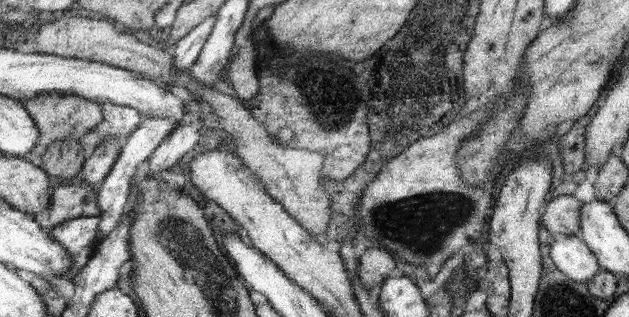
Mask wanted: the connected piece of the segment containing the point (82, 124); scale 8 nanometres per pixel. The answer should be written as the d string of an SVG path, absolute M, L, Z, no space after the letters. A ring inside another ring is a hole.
M45 92L37 98L26 99L24 105L39 126L42 137L39 139L39 144L47 147L41 157L41 168L47 170L57 183L71 182L72 178L83 170L88 160L85 157L85 148L81 144L81 137L89 135L93 127L106 120L103 104L81 96L63 94L63 92Z

